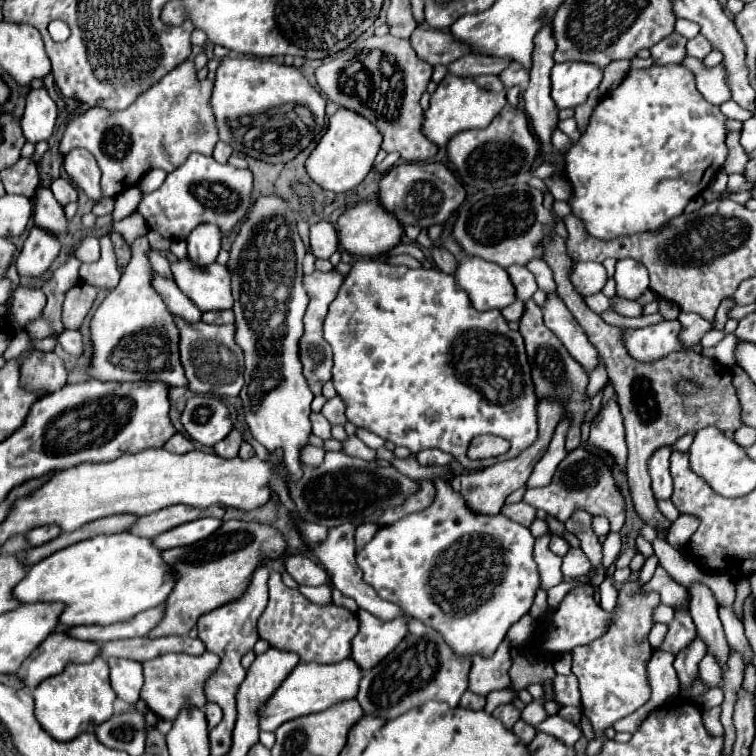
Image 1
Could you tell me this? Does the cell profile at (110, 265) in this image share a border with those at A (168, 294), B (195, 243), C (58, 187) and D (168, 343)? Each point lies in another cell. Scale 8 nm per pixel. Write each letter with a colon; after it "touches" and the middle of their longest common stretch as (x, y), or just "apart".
A: apart
B: apart
C: apart
D: touches (118, 282)

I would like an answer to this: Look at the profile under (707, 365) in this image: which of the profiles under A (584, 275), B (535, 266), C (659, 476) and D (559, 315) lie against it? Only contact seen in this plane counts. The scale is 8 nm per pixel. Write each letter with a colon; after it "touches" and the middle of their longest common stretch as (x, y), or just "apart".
A: touches (573, 284)
B: touches (551, 273)
C: touches (648, 470)
D: touches (577, 322)

